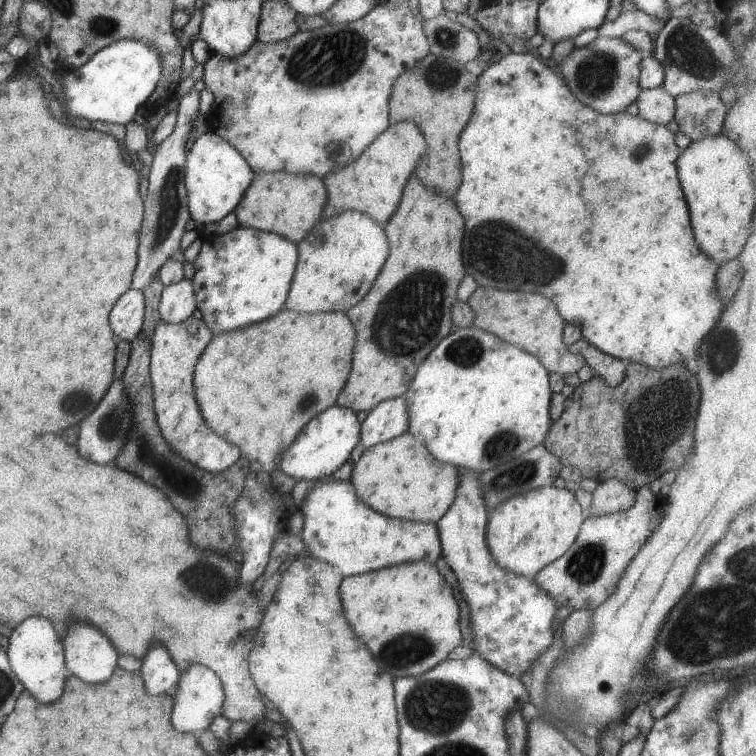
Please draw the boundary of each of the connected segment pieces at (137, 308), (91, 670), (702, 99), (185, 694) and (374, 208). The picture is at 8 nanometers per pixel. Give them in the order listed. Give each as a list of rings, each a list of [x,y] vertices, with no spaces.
[[[128,289],[109,312],[109,326],[116,338],[131,343],[143,326],[145,298],[139,290]]]
[[[69,622],[61,642],[66,671],[73,677],[95,684],[105,682],[113,672],[118,654],[97,628],[83,622]]]
[[[695,90],[675,97],[674,120],[690,141],[720,134],[727,107],[717,92]]]
[[[193,664],[193,666],[187,666],[185,672],[180,674],[173,698],[171,724],[179,732],[193,732],[196,736],[207,729],[216,717],[220,716],[224,693],[219,678],[209,668],[205,668],[201,664]]]
[[[395,122],[393,126],[387,126],[361,152],[359,158],[323,176],[327,202],[323,206],[321,218],[331,218],[345,210],[359,210],[371,216],[373,222],[385,225],[383,222],[395,214],[403,184],[407,178],[414,176],[415,166],[421,160],[421,154],[425,154],[425,148],[425,140],[413,122]]]

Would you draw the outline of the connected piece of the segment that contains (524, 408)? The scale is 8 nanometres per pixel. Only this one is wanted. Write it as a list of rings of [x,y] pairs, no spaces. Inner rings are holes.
[[[473,326],[458,328],[458,330],[451,332],[451,334],[445,336],[445,338],[441,338],[440,342],[437,342],[437,346],[431,350],[431,353],[417,368],[414,378],[411,380],[407,391],[403,394],[405,406],[407,406],[407,434],[421,442],[433,459],[453,467],[459,467],[463,470],[479,474],[481,471],[494,468],[495,466],[507,462],[507,460],[520,456],[523,452],[527,452],[527,450],[539,445],[543,441],[543,438],[547,435],[550,425],[552,424],[552,420],[549,417],[549,403],[551,397],[548,373],[545,368],[537,362],[537,358],[533,358],[531,354],[519,350],[519,348],[511,346],[511,344],[501,342],[499,338],[495,338],[493,334],[483,332],[483,330],[479,330],[479,328]]]

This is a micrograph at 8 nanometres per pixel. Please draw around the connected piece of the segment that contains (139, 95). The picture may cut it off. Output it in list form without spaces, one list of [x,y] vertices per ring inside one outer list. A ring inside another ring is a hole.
[[[117,40],[93,54],[80,68],[62,75],[62,101],[67,106],[69,116],[85,118],[89,122],[101,121],[125,126],[134,120],[139,106],[151,96],[159,76],[161,66],[157,50],[135,40]]]

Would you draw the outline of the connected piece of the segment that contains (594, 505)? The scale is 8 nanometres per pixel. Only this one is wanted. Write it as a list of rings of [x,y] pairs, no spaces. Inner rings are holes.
[[[617,480],[599,482],[595,490],[591,492],[591,502],[589,508],[583,512],[584,518],[605,516],[627,510],[633,505],[634,492]]]

